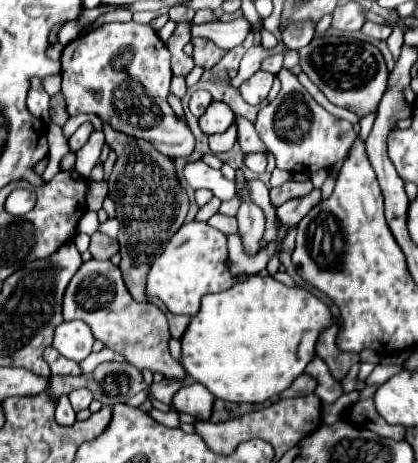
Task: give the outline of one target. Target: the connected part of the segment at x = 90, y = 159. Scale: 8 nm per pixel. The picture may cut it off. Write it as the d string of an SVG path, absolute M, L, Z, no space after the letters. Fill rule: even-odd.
M93 130L91 136L89 136L89 142L77 152L77 164L75 164L75 170L87 178L91 168L97 164L97 158L101 154L101 146L105 144L105 138L103 138L103 132L101 130Z

